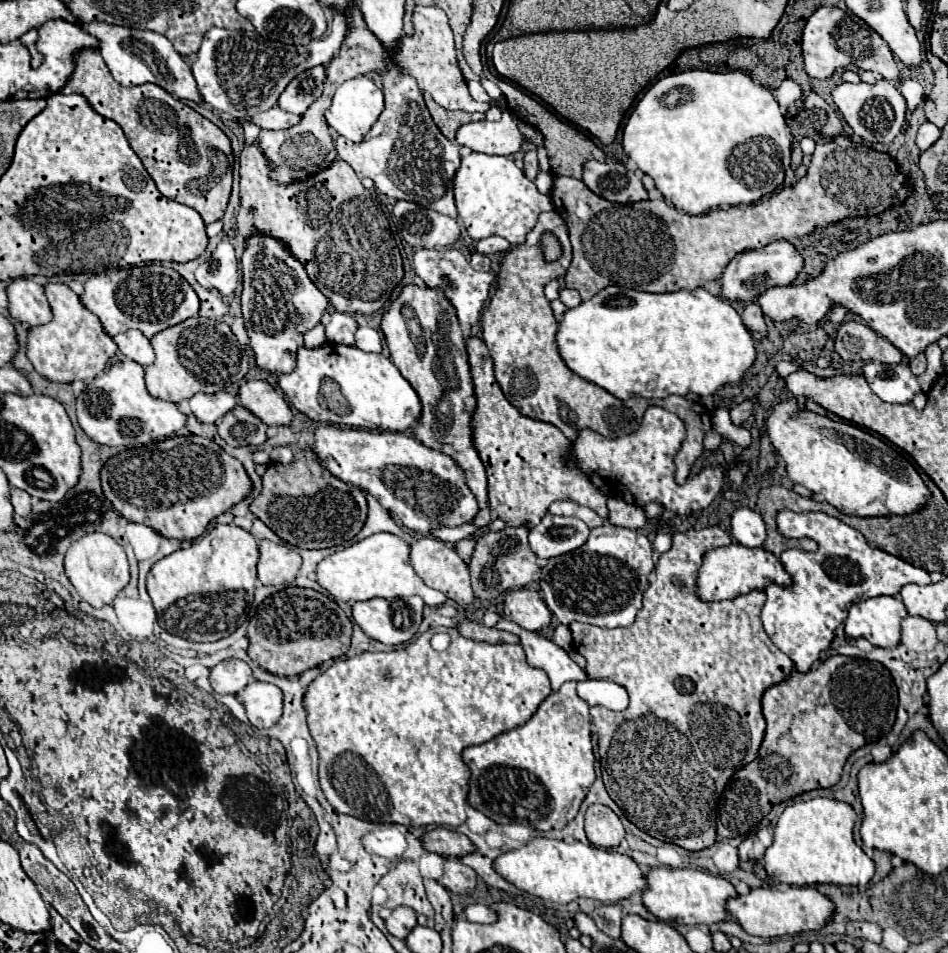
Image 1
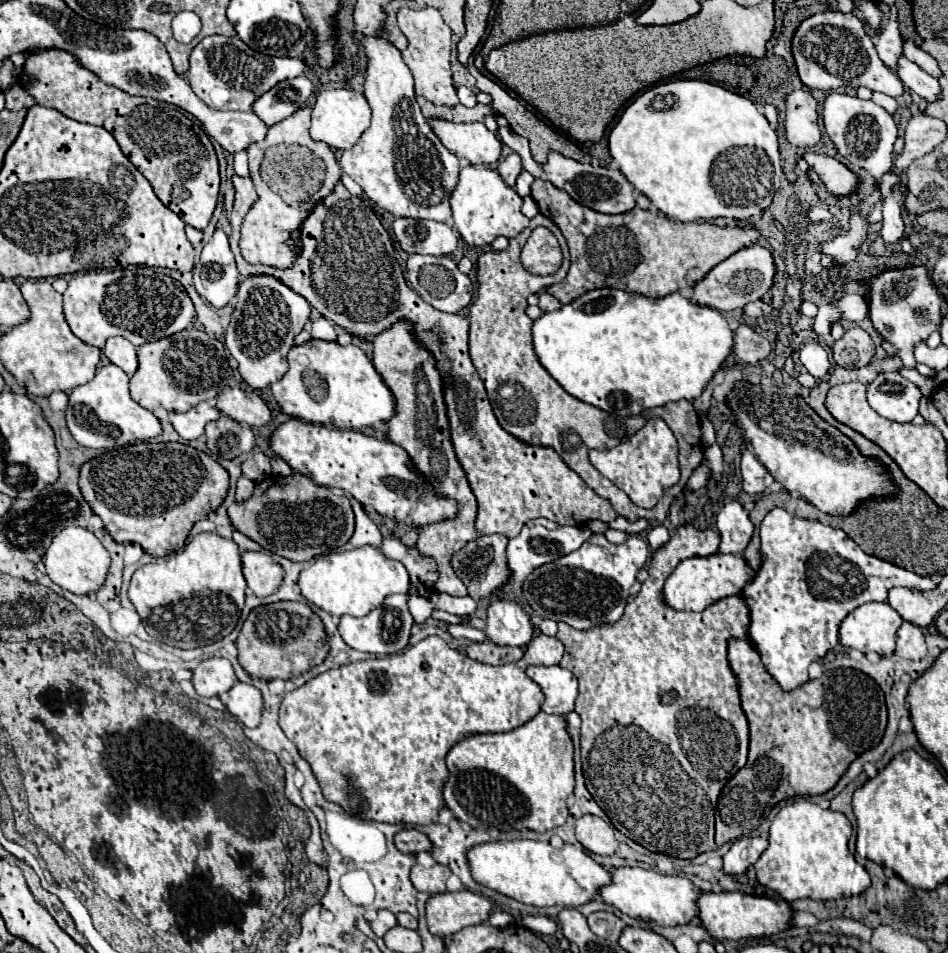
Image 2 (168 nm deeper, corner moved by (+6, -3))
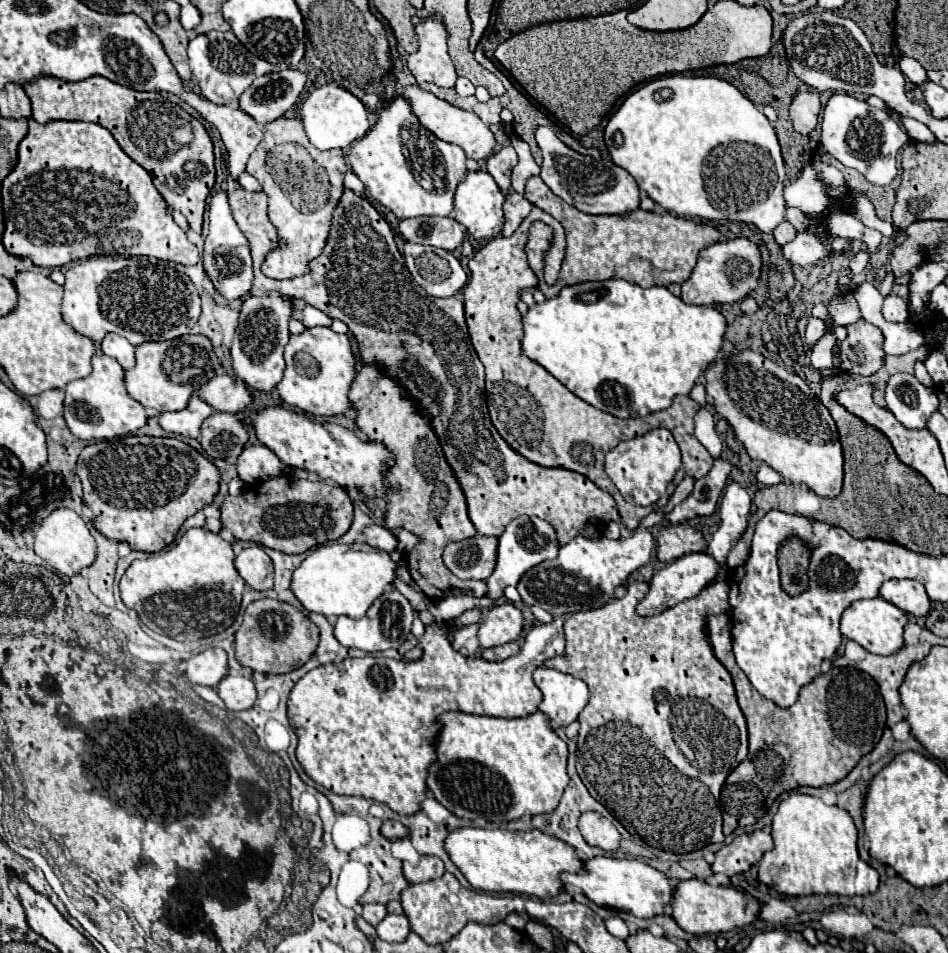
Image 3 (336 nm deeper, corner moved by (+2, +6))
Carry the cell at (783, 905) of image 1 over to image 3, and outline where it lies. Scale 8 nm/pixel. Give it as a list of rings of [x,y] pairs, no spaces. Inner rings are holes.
[[[690,879],[690,881],[680,881],[678,887],[674,889],[672,917],[688,933],[718,935],[718,933],[730,931],[734,927],[748,925],[746,905],[748,905],[748,895],[736,887],[714,887],[700,879]]]

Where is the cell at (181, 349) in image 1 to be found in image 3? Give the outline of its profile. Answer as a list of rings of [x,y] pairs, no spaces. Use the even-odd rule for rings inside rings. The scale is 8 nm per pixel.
[[[182,335],[172,341],[148,341],[136,347],[136,365],[126,371],[126,391],[144,407],[158,411],[180,411],[190,397],[214,375],[214,347],[206,335]]]

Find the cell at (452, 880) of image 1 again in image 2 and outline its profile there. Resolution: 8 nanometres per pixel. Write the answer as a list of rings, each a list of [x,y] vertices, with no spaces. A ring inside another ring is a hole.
[[[416,864],[410,870],[410,882],[418,892],[428,892],[428,894],[440,894],[446,890],[446,878],[450,876],[448,868],[442,864],[434,864],[430,868],[424,868]]]

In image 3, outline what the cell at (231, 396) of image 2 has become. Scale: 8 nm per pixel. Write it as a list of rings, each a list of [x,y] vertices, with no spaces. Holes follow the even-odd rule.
[[[226,373],[216,375],[198,391],[198,395],[216,411],[226,411],[226,413],[238,413],[246,411],[254,397],[250,395],[248,387],[244,381],[232,379]]]

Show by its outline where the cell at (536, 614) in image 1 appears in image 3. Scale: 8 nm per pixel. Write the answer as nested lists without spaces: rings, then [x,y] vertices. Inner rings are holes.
[[[506,601],[506,603],[496,603],[494,607],[490,607],[486,619],[480,625],[478,631],[478,639],[480,639],[480,647],[496,647],[508,641],[514,641],[520,637],[524,627],[524,615],[522,611]]]

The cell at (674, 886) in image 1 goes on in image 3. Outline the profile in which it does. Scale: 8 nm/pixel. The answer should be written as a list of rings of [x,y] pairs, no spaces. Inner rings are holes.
[[[594,857],[584,861],[586,871],[582,875],[574,873],[562,873],[562,883],[578,885],[588,899],[592,899],[596,905],[612,907],[618,911],[630,911],[636,917],[656,917],[662,915],[666,907],[670,907],[674,885],[670,877],[638,859],[616,859],[616,857]]]

